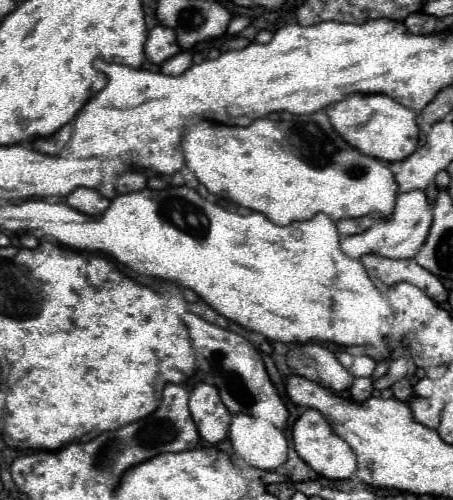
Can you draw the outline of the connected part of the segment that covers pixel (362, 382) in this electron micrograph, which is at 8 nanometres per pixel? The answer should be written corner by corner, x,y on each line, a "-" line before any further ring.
355,378
353,386
349,388
349,394
351,394
351,400
355,402
365,402
373,392
373,386
371,386
371,378

